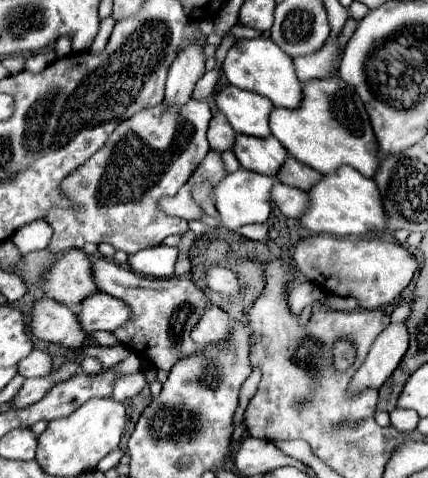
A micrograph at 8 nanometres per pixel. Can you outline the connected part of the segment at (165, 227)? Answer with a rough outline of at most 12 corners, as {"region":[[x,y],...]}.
{"region":[[207,101],[143,109],[61,183],[49,251],[187,231],[157,199],[209,153]]}

